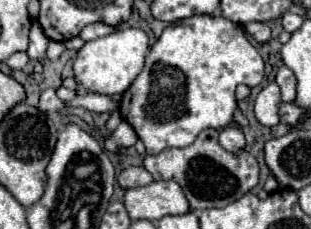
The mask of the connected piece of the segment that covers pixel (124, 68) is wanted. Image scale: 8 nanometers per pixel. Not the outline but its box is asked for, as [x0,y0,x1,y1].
[74,26,148,96]

